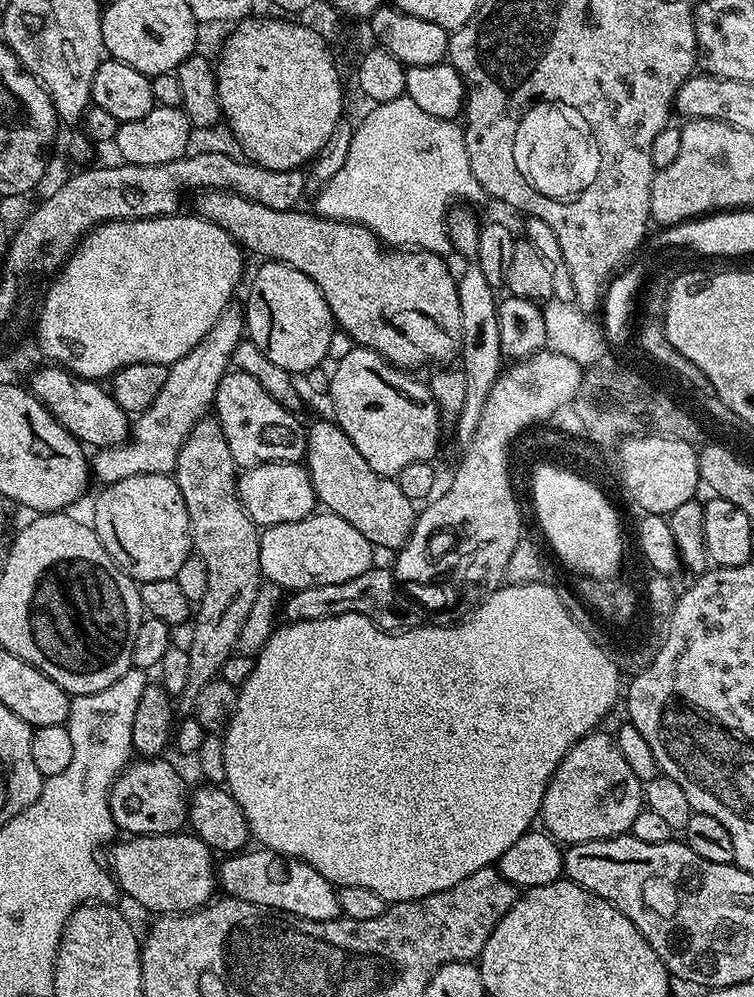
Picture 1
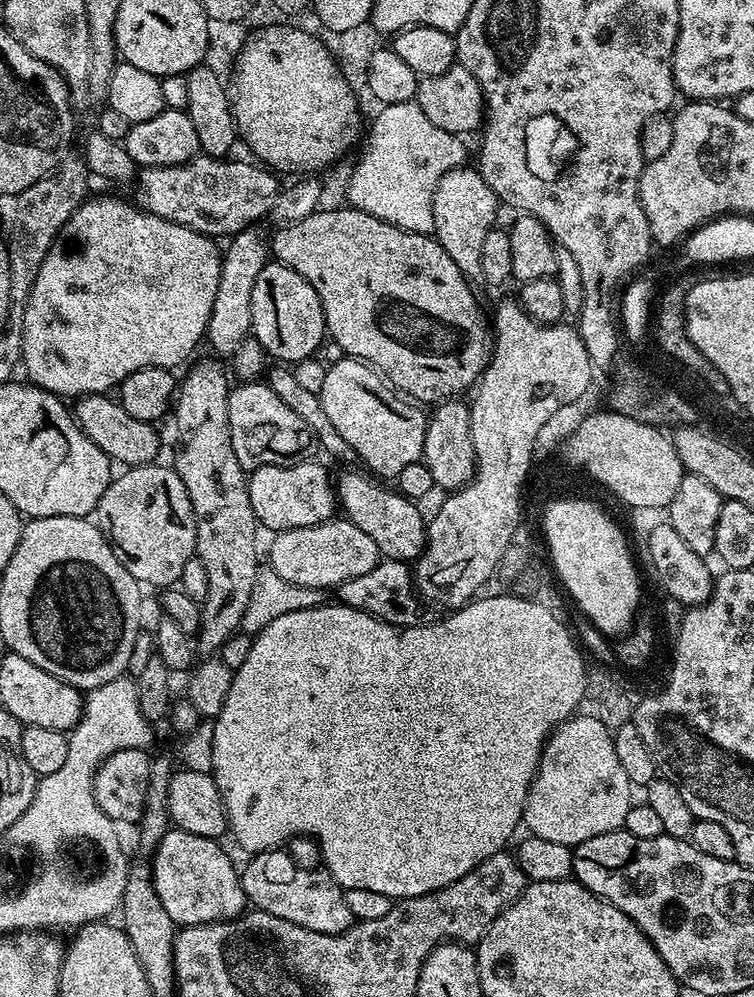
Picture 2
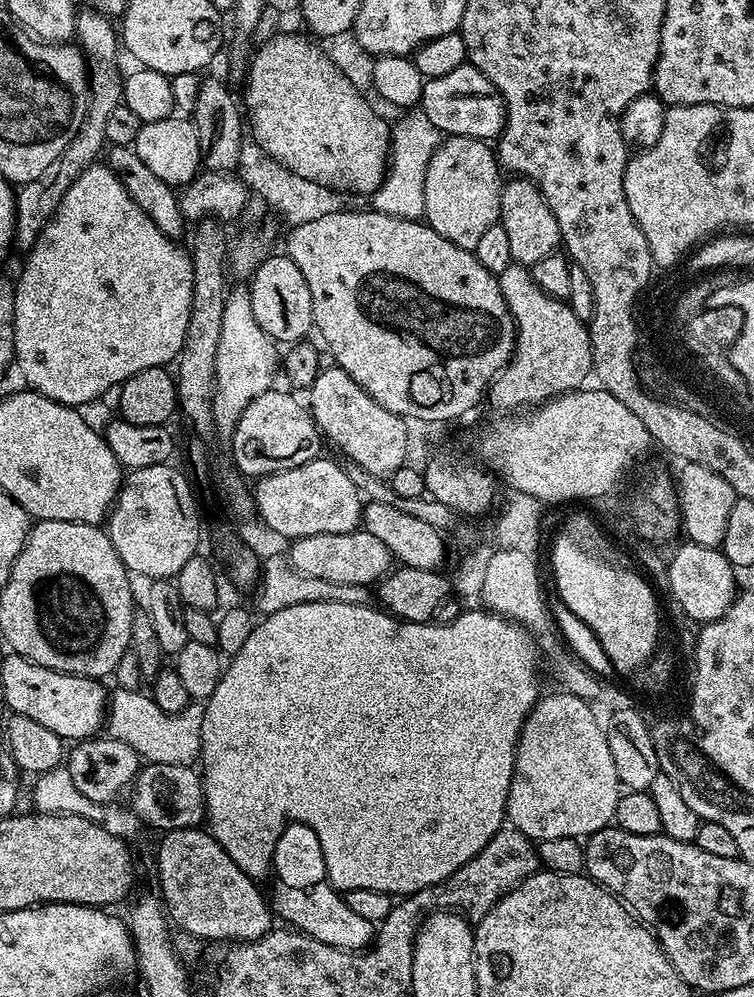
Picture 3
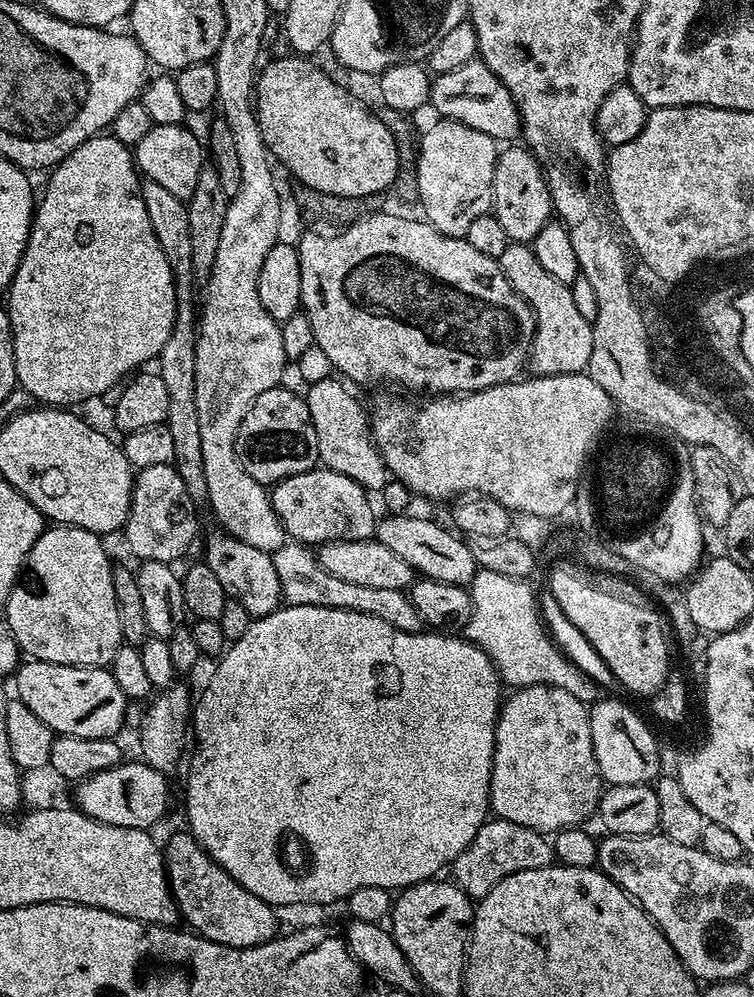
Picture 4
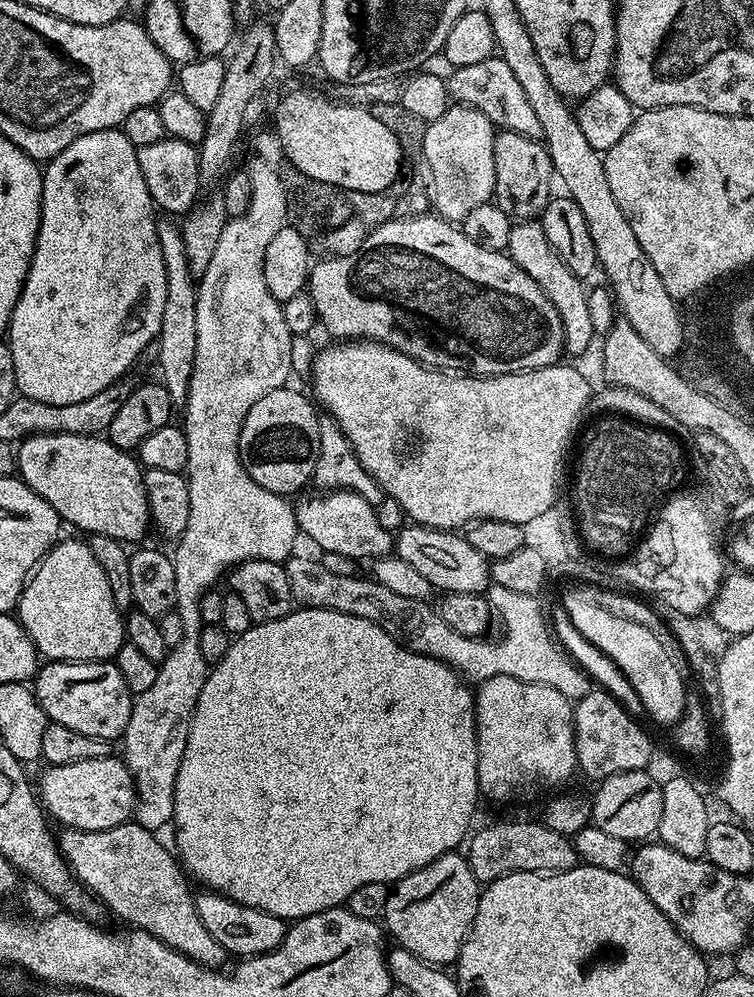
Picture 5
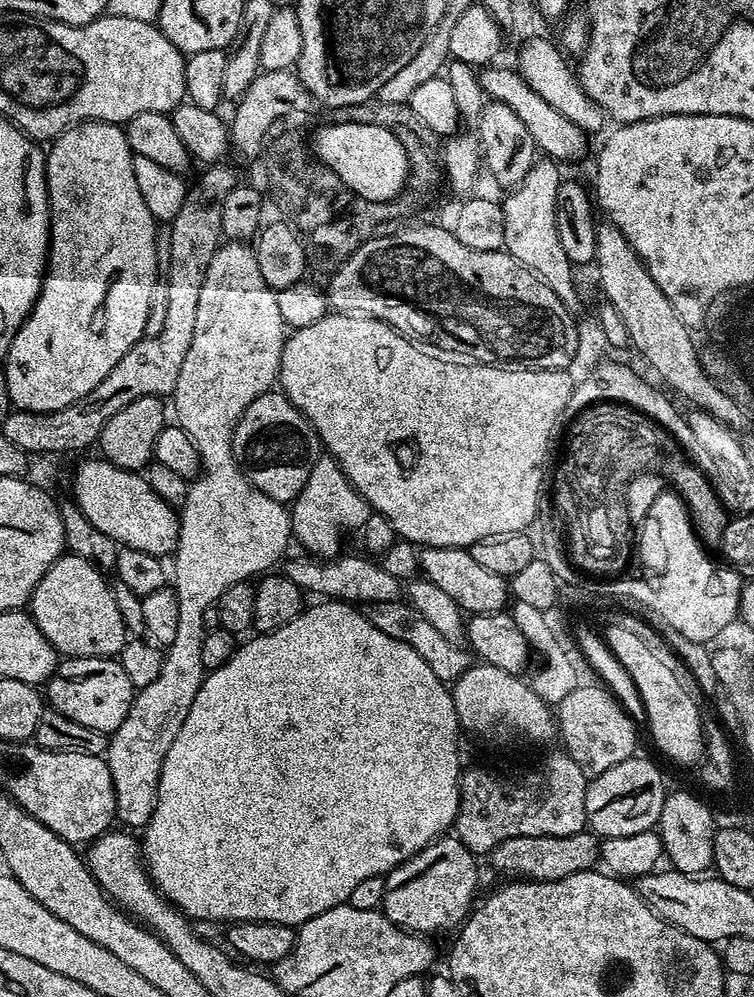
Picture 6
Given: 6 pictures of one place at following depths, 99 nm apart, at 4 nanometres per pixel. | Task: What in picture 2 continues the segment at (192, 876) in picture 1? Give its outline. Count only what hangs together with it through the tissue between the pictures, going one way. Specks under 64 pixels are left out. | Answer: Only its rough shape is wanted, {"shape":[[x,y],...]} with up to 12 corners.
{"shape":[[173,827],[150,860],[176,926],[245,911],[219,839]]}

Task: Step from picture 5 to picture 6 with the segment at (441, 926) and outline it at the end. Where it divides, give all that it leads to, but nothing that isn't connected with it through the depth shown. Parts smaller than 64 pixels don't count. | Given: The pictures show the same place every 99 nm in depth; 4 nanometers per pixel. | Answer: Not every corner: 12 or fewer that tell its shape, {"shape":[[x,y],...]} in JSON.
{"shape":[[454,834],[384,877],[384,915],[417,934],[459,929],[476,860]]}

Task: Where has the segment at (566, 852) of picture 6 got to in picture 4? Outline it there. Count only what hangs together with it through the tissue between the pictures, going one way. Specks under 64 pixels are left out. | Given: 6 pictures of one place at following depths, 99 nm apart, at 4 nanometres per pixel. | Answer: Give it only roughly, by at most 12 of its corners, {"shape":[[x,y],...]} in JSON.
{"shape":[[489,818],[450,865],[478,902],[502,878],[553,863],[552,841]]}

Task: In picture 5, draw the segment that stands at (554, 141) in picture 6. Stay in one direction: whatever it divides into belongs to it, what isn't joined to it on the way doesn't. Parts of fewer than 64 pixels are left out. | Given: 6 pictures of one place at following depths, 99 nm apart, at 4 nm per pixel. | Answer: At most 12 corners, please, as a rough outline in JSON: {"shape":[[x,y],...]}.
{"shape":[[499,55],[452,68],[448,94],[497,129],[533,138],[540,123]]}

